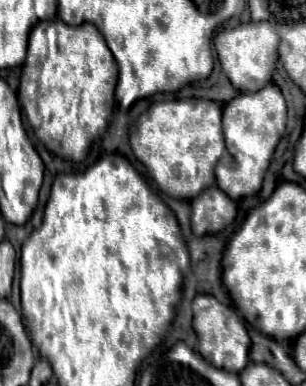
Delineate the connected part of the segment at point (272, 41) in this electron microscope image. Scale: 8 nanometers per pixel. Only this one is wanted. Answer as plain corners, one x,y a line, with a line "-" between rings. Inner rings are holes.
267,21
245,23
245,25
237,25
233,29
221,29
215,35
213,45
215,45
215,51
217,51
223,71
227,73
231,85
237,91
257,91
271,81
271,75
277,65
279,37

